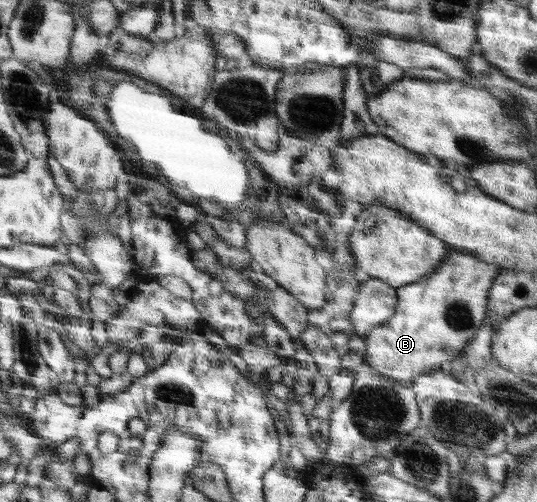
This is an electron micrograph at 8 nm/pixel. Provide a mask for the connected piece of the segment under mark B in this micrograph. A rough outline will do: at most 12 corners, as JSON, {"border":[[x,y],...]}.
{"border":[[450,247],[361,351],[412,390],[462,357],[497,265]]}

